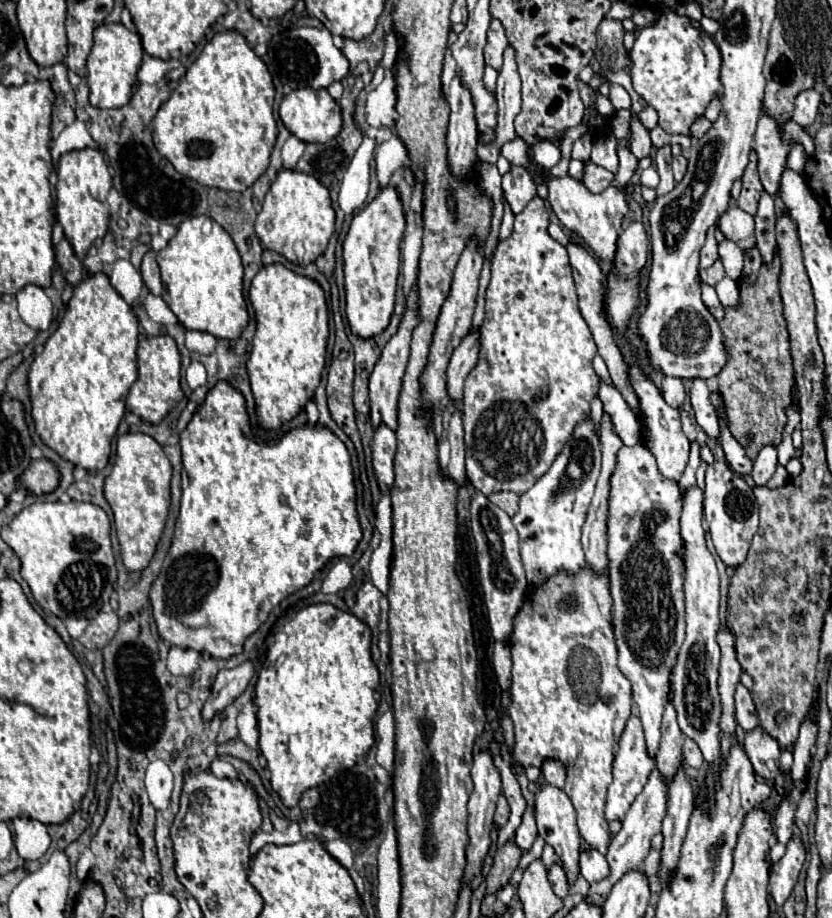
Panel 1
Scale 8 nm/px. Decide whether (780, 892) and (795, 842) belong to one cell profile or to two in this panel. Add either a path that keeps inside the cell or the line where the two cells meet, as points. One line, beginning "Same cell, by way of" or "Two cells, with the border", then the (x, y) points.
Same cell, by way of (786, 869)

